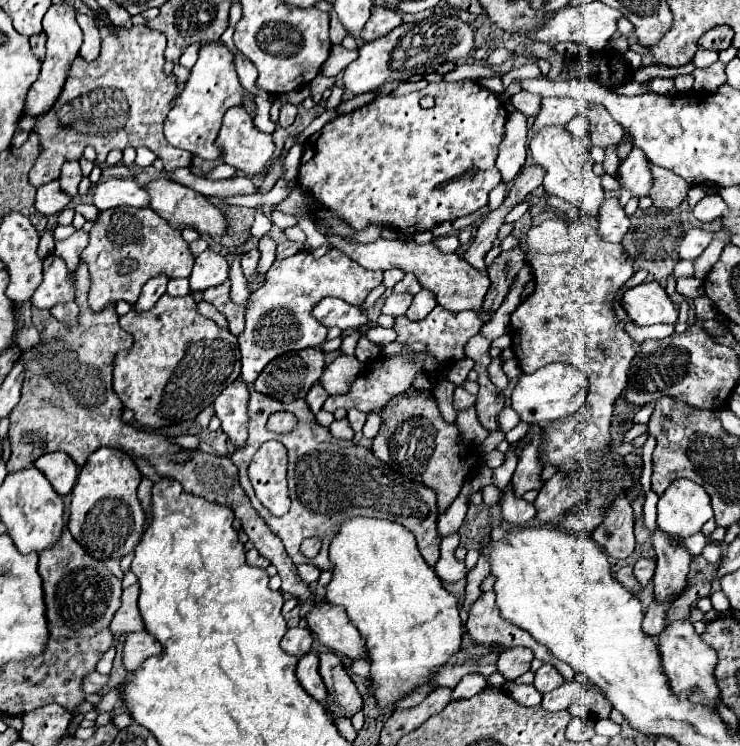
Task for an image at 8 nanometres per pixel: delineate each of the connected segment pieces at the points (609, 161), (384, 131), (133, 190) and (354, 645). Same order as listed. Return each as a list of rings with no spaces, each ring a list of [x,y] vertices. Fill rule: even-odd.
[[[609,146],[609,148],[607,148],[607,156],[605,156],[605,160],[603,160],[603,168],[605,168],[607,174],[617,176],[619,158],[617,158],[617,152],[615,152],[615,146]]]
[[[473,80],[431,82],[427,88],[403,98],[381,96],[371,104],[341,114],[325,124],[305,142],[297,180],[305,192],[353,230],[375,224],[399,230],[401,234],[425,232],[445,220],[467,216],[487,204],[489,192],[501,182],[495,158],[505,138],[505,124],[507,110],[501,108],[499,96],[481,84]],[[427,94],[435,98],[435,106],[429,110],[419,104]],[[469,168],[477,168],[479,172],[469,180],[457,180]]]
[[[107,178],[95,186],[93,204],[99,212],[117,208],[117,206],[133,206],[147,208],[151,202],[145,186],[141,186],[135,178]]]
[[[331,602],[315,604],[307,614],[307,624],[319,642],[335,654],[345,654],[347,658],[365,658],[363,638],[359,630],[347,618],[339,606]]]

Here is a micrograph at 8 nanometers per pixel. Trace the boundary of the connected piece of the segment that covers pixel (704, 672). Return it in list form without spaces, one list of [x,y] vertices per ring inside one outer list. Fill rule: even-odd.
[[[679,620],[679,622],[669,622],[659,636],[659,652],[661,652],[661,664],[665,674],[669,676],[671,688],[675,692],[687,690],[687,688],[697,688],[699,692],[693,696],[695,702],[707,702],[715,706],[715,698],[719,694],[719,688],[715,684],[715,664],[717,664],[717,654],[711,646],[707,646],[701,636],[695,632],[693,624],[689,620]]]

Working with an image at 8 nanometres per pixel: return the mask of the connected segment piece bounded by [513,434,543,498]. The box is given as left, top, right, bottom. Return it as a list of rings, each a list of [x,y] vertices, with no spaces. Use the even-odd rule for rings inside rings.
[[[539,434],[533,436],[531,444],[523,450],[515,476],[513,476],[513,490],[517,494],[517,498],[521,498],[525,492],[529,490],[539,490],[543,486],[543,482],[539,480],[541,474],[541,464],[539,464]]]

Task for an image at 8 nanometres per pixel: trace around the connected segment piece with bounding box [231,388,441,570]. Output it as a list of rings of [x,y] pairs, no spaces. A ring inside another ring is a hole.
[[[249,390],[251,400],[249,400],[249,438],[243,448],[237,448],[231,454],[233,464],[239,468],[239,482],[243,490],[247,492],[253,508],[257,514],[267,522],[271,532],[275,532],[281,540],[283,546],[293,560],[293,564],[315,564],[321,570],[331,570],[331,560],[329,560],[329,544],[331,538],[339,532],[339,526],[347,518],[357,518],[357,516],[367,516],[367,518],[383,518],[383,520],[393,520],[405,526],[417,540],[417,548],[421,556],[425,558],[427,564],[435,566],[439,558],[439,534],[437,534],[437,506],[435,506],[435,492],[427,490],[425,486],[411,482],[403,478],[401,474],[395,474],[395,470],[381,460],[377,460],[371,450],[363,448],[361,444],[353,442],[343,442],[337,438],[331,438],[329,430],[319,426],[313,412],[309,410],[305,400],[295,400],[289,404],[283,404],[267,394],[259,394],[257,390]],[[287,410],[297,416],[297,426],[289,434],[275,434],[267,430],[267,418],[273,412]],[[267,440],[279,440],[287,452],[289,452],[289,470],[287,470],[287,480],[289,480],[289,496],[291,496],[291,510],[277,518],[273,516],[255,496],[255,490],[249,482],[249,462],[253,454],[259,450],[259,446]],[[319,536],[323,538],[321,552],[315,558],[307,558],[301,554],[301,542],[305,538]]]

